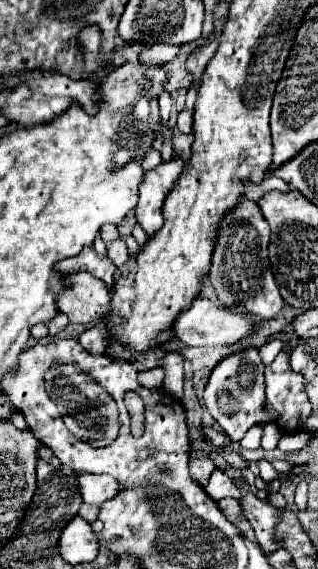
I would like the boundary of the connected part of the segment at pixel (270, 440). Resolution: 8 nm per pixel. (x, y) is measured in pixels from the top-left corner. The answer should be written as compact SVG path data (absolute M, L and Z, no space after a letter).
M266 424L264 426L264 434L262 434L262 448L264 450L274 450L278 446L282 434L278 434L278 426L274 424Z

